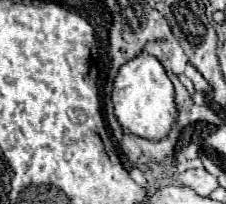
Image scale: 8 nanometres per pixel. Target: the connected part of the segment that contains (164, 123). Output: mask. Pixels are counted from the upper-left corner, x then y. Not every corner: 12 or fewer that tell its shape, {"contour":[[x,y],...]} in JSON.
{"contour":[[140,53],[114,79],[118,123],[162,139],[176,121],[162,63]]}

